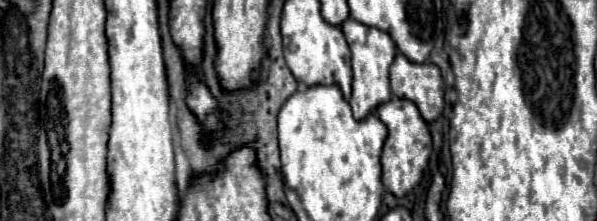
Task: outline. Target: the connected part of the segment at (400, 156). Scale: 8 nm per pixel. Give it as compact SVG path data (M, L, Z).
M393 96L389 102L385 102L377 108L377 116L389 128L389 136L387 136L387 140L383 144L383 152L381 152L383 184L389 192L393 192L397 198L401 198L423 176L423 170L425 170L429 154L431 154L431 134L429 134L427 122L423 120L423 116L419 114L417 106L411 100Z

